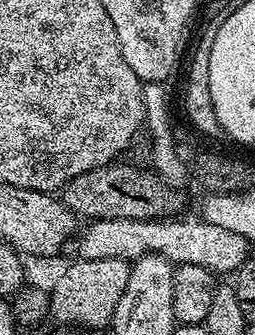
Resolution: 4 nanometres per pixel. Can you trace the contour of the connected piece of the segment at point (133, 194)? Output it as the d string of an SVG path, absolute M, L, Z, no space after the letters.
M113 162L98 170L78 174L62 190L64 207L85 221L109 220L110 218L130 218L131 220L158 220L172 218L184 204L184 196L168 185L155 171L143 172L132 164Z

